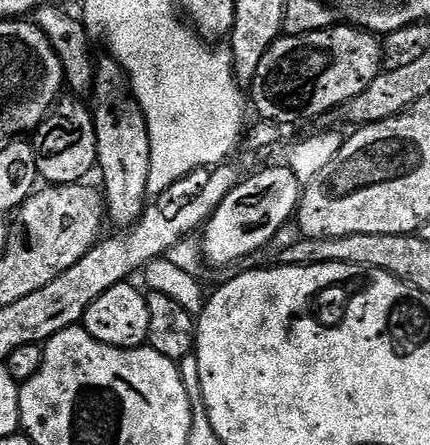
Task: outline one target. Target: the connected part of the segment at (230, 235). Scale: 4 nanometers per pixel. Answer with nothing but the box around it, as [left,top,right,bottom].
[203,164,303,266]

